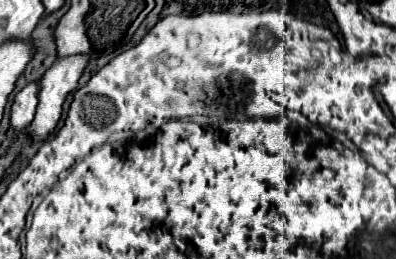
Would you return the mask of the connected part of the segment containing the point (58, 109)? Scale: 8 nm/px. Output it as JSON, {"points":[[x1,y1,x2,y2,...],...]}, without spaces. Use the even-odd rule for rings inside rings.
{"points":[[82,54,56,60,52,68,48,68,46,74,40,78,36,116,30,122,30,128,26,130,30,142,44,142,56,128,62,116,62,104,66,96,76,90,78,78,82,76,88,64,86,60,88,58]]}

